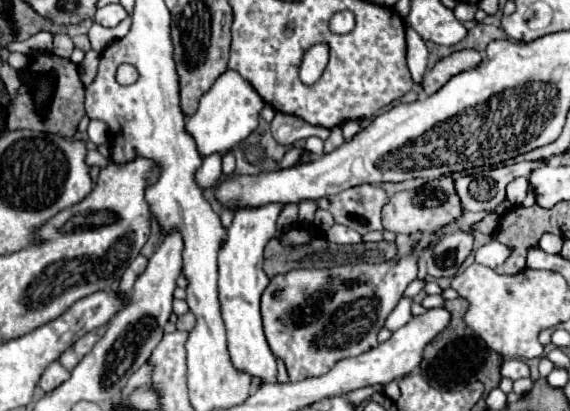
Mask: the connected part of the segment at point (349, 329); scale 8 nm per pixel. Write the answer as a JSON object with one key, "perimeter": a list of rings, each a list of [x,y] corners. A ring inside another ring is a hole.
{"perimeter":[[[505,198],[499,206],[485,212],[469,212],[463,210],[463,214],[453,220],[451,224],[431,232],[423,234],[421,240],[413,249],[411,256],[401,258],[397,264],[381,262],[381,264],[367,264],[367,262],[355,262],[345,264],[337,268],[325,268],[325,270],[291,270],[285,274],[275,276],[261,298],[261,314],[263,314],[263,326],[267,342],[275,356],[279,356],[289,372],[291,382],[301,380],[301,376],[321,376],[333,368],[335,362],[347,356],[359,356],[361,352],[377,346],[377,332],[383,328],[383,322],[387,314],[397,306],[399,298],[403,296],[405,288],[417,278],[419,266],[417,260],[426,252],[432,250],[439,238],[466,230],[483,220],[487,214],[505,214],[511,208],[511,202]],[[325,294],[323,308],[319,310],[319,300]],[[309,310],[311,320],[309,322]]]}

